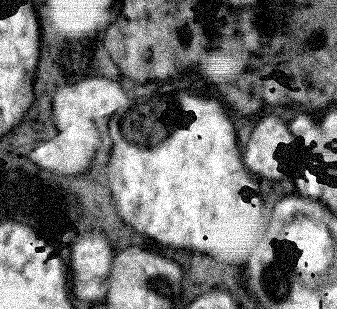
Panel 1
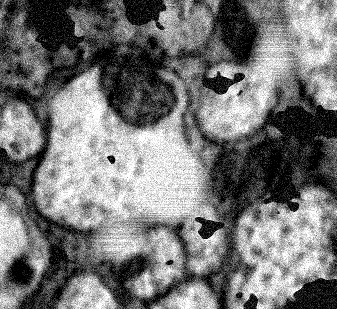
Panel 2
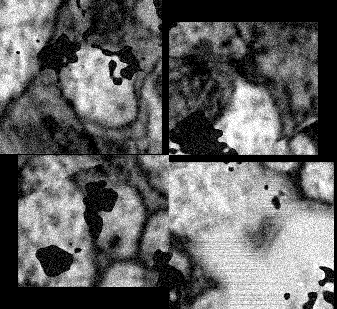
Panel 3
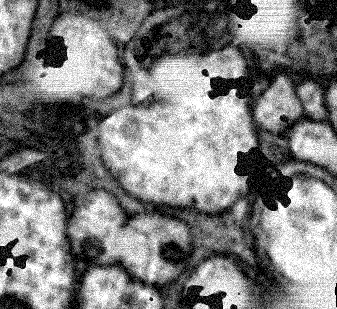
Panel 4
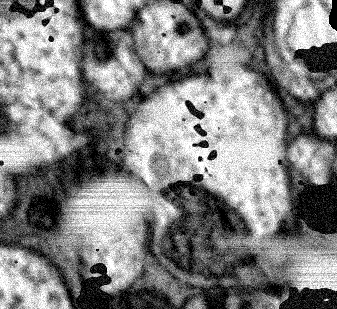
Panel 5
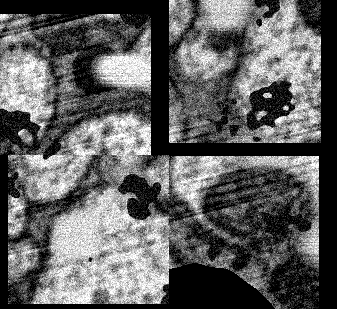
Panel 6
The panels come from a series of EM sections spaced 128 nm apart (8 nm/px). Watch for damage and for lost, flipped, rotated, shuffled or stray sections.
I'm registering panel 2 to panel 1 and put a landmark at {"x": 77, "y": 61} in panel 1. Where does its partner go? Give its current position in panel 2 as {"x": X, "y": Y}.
{"x": 245, "y": 48}

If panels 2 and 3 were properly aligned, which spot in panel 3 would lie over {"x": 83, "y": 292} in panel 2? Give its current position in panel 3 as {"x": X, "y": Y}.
{"x": 216, "y": 308}

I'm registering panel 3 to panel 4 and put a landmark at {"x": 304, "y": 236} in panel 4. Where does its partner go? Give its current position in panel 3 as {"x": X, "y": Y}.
{"x": 308, "y": 270}

